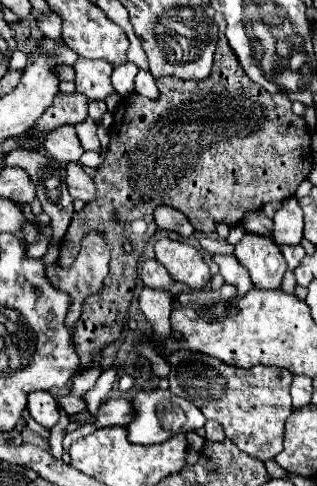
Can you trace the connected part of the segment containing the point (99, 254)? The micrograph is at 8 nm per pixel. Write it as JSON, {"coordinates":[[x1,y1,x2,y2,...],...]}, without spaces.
{"coordinates":[[93,230,93,232,87,232,87,234,83,236,83,240,81,240,81,250,79,250,75,262,71,264,71,268,61,268,61,266,57,266,57,264,53,264,53,266,47,268,49,282,51,282,57,290,67,292,67,294,71,296,71,308,69,308,67,318,65,318,65,326,67,326,69,330,75,328,77,316,81,316,81,304,85,302,87,294,95,294,95,292,101,290,103,280,105,280,105,276,107,276,107,272,109,272,109,258,111,258,111,256,109,256,109,246,107,246,107,242,105,242,103,232]]}

